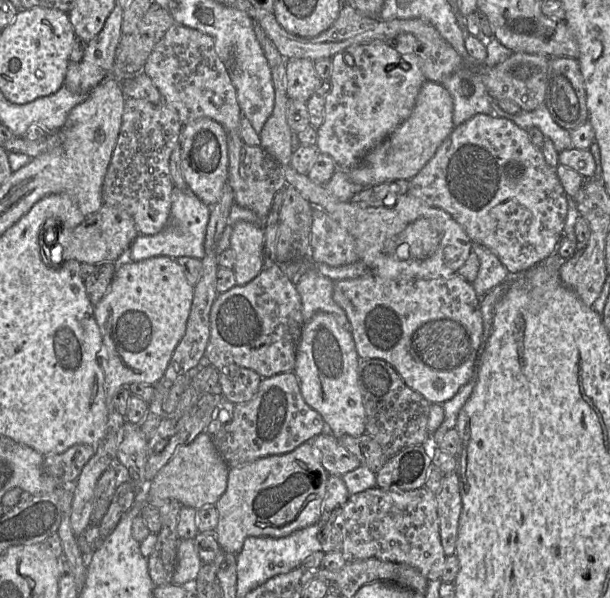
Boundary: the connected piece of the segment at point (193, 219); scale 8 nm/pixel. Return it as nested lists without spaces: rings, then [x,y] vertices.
[[[174,187],[171,196],[171,217],[167,226],[154,235],[137,235],[123,260],[139,262],[151,257],[167,256],[173,259],[192,257],[201,260],[204,240],[210,218],[210,206],[202,202],[192,191]]]

